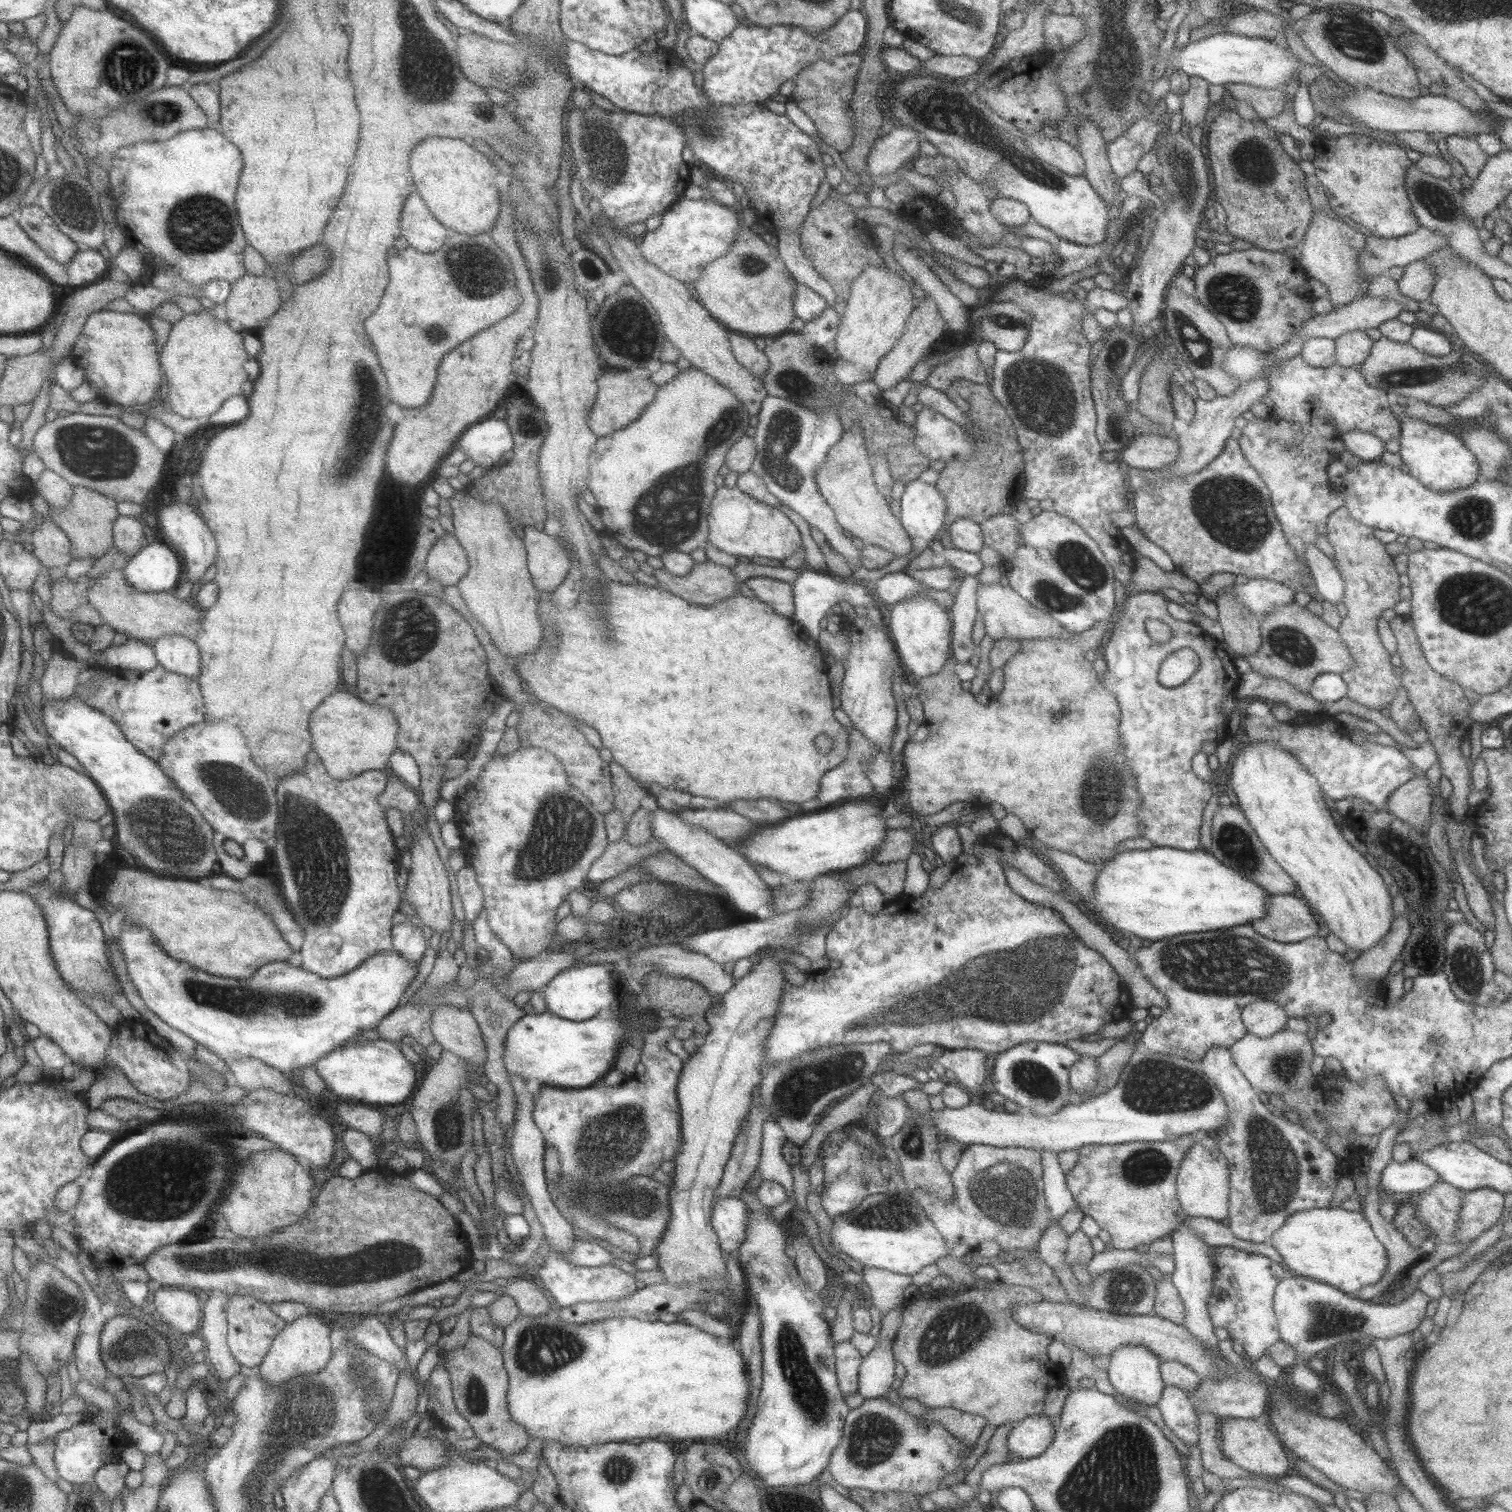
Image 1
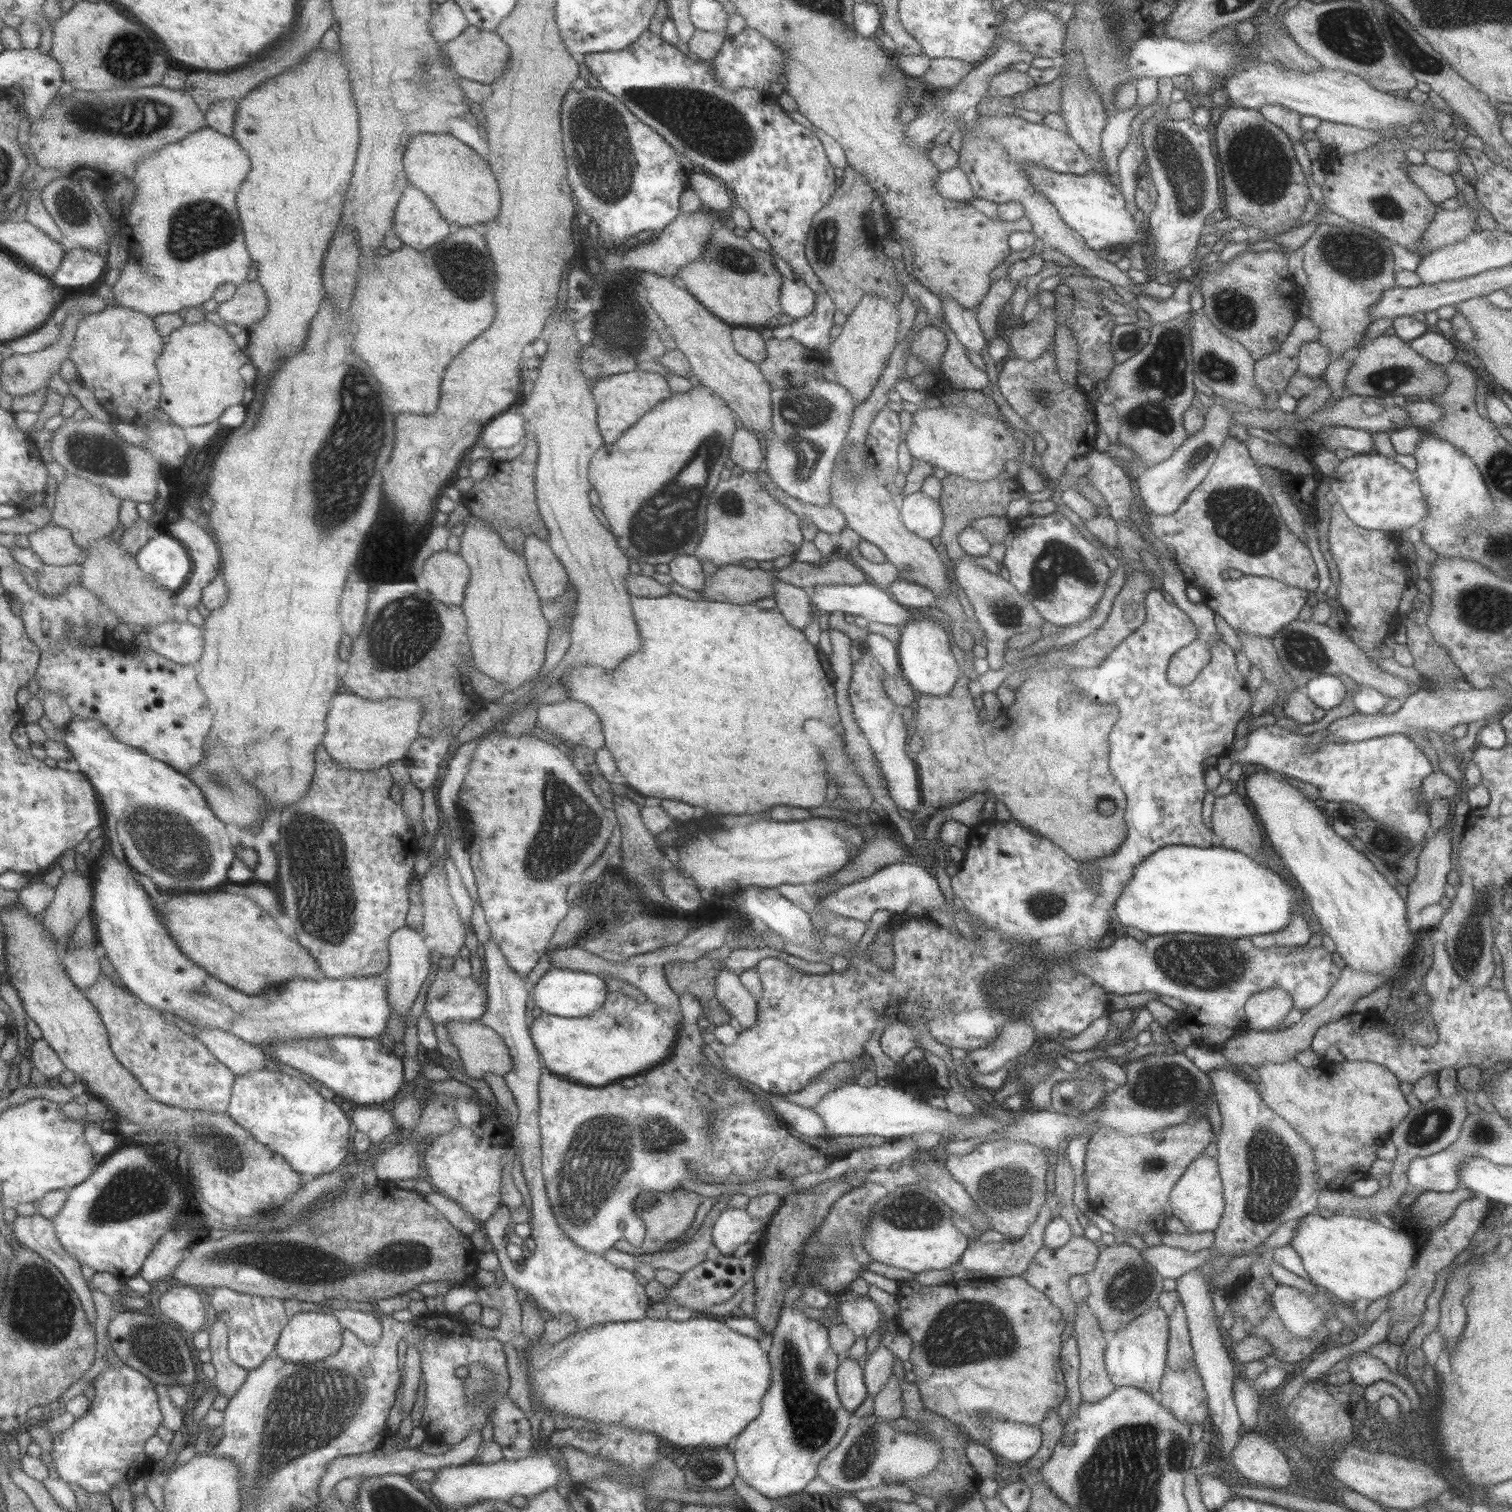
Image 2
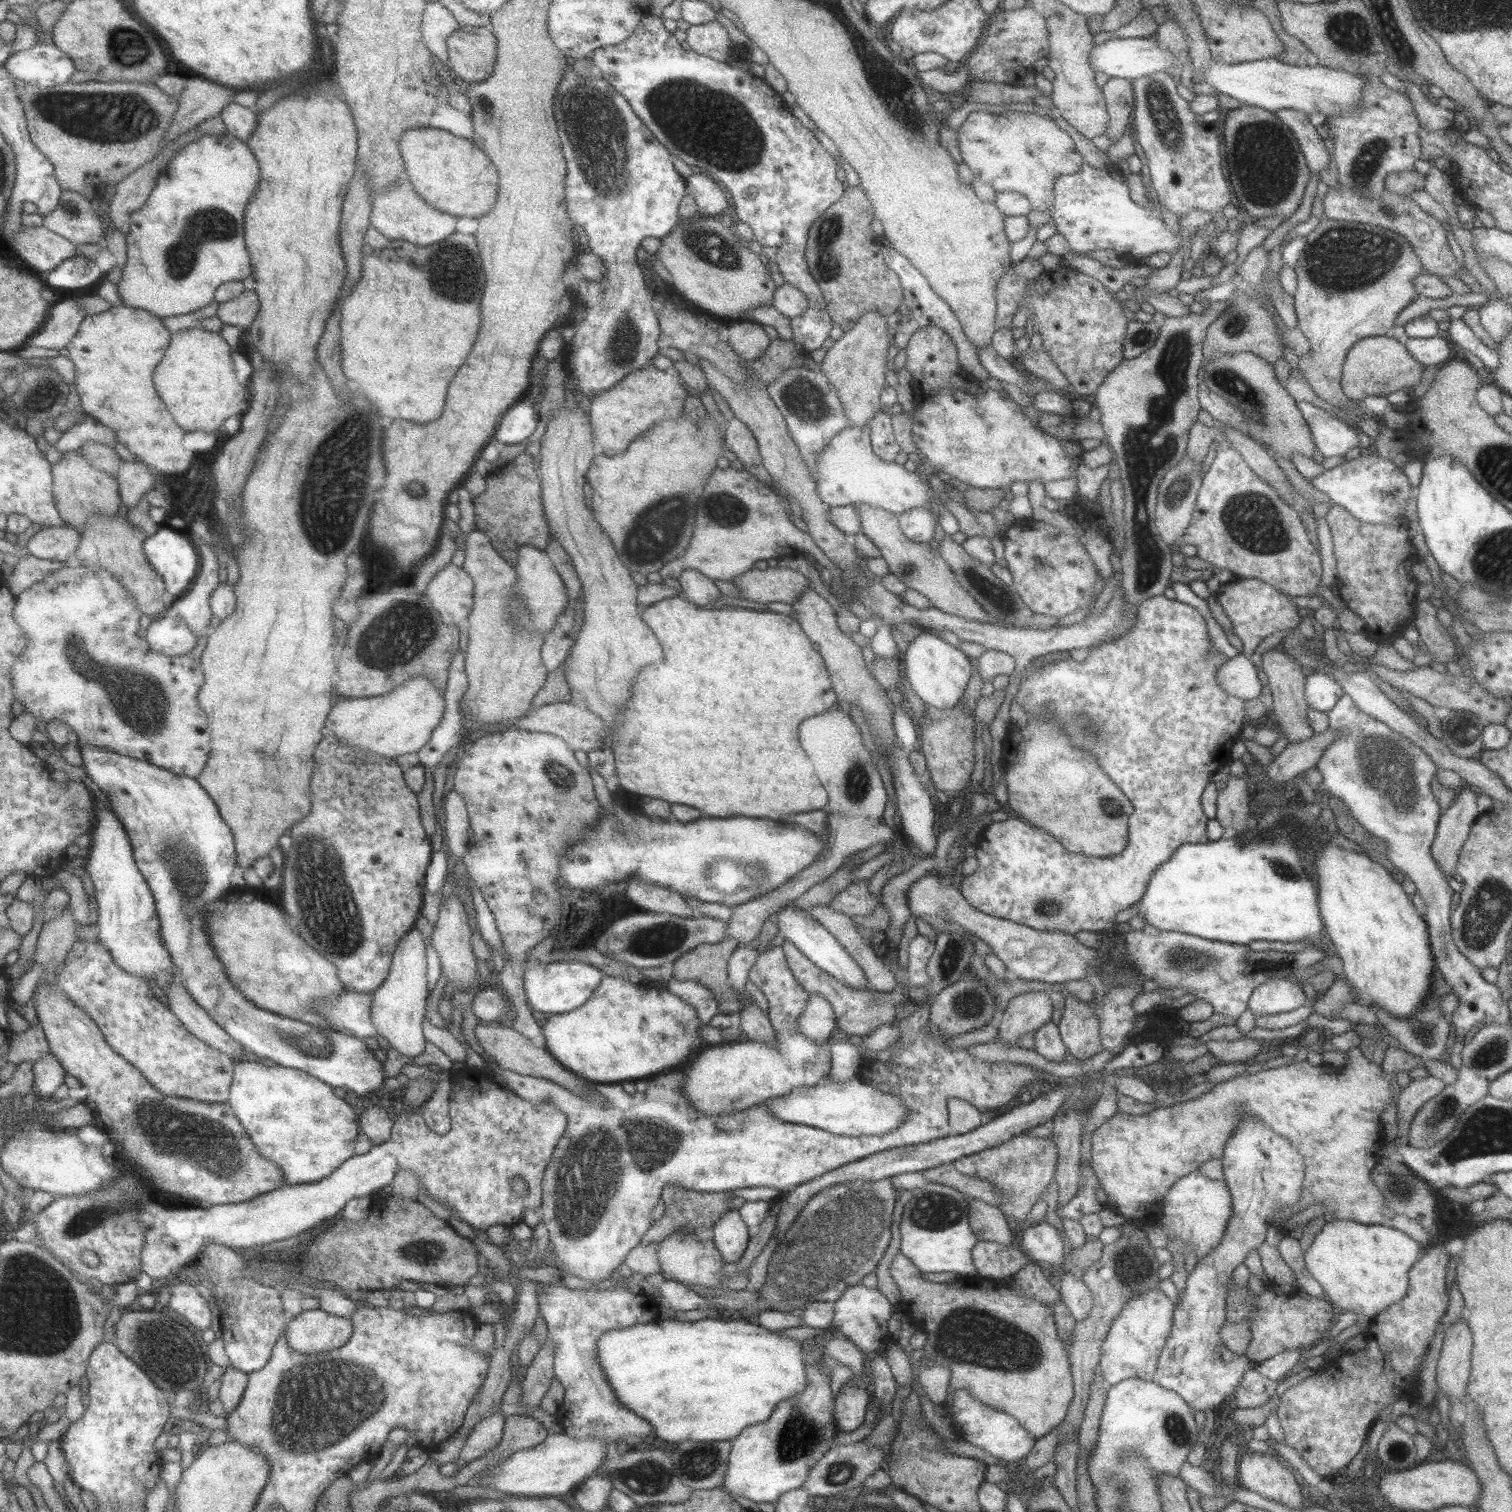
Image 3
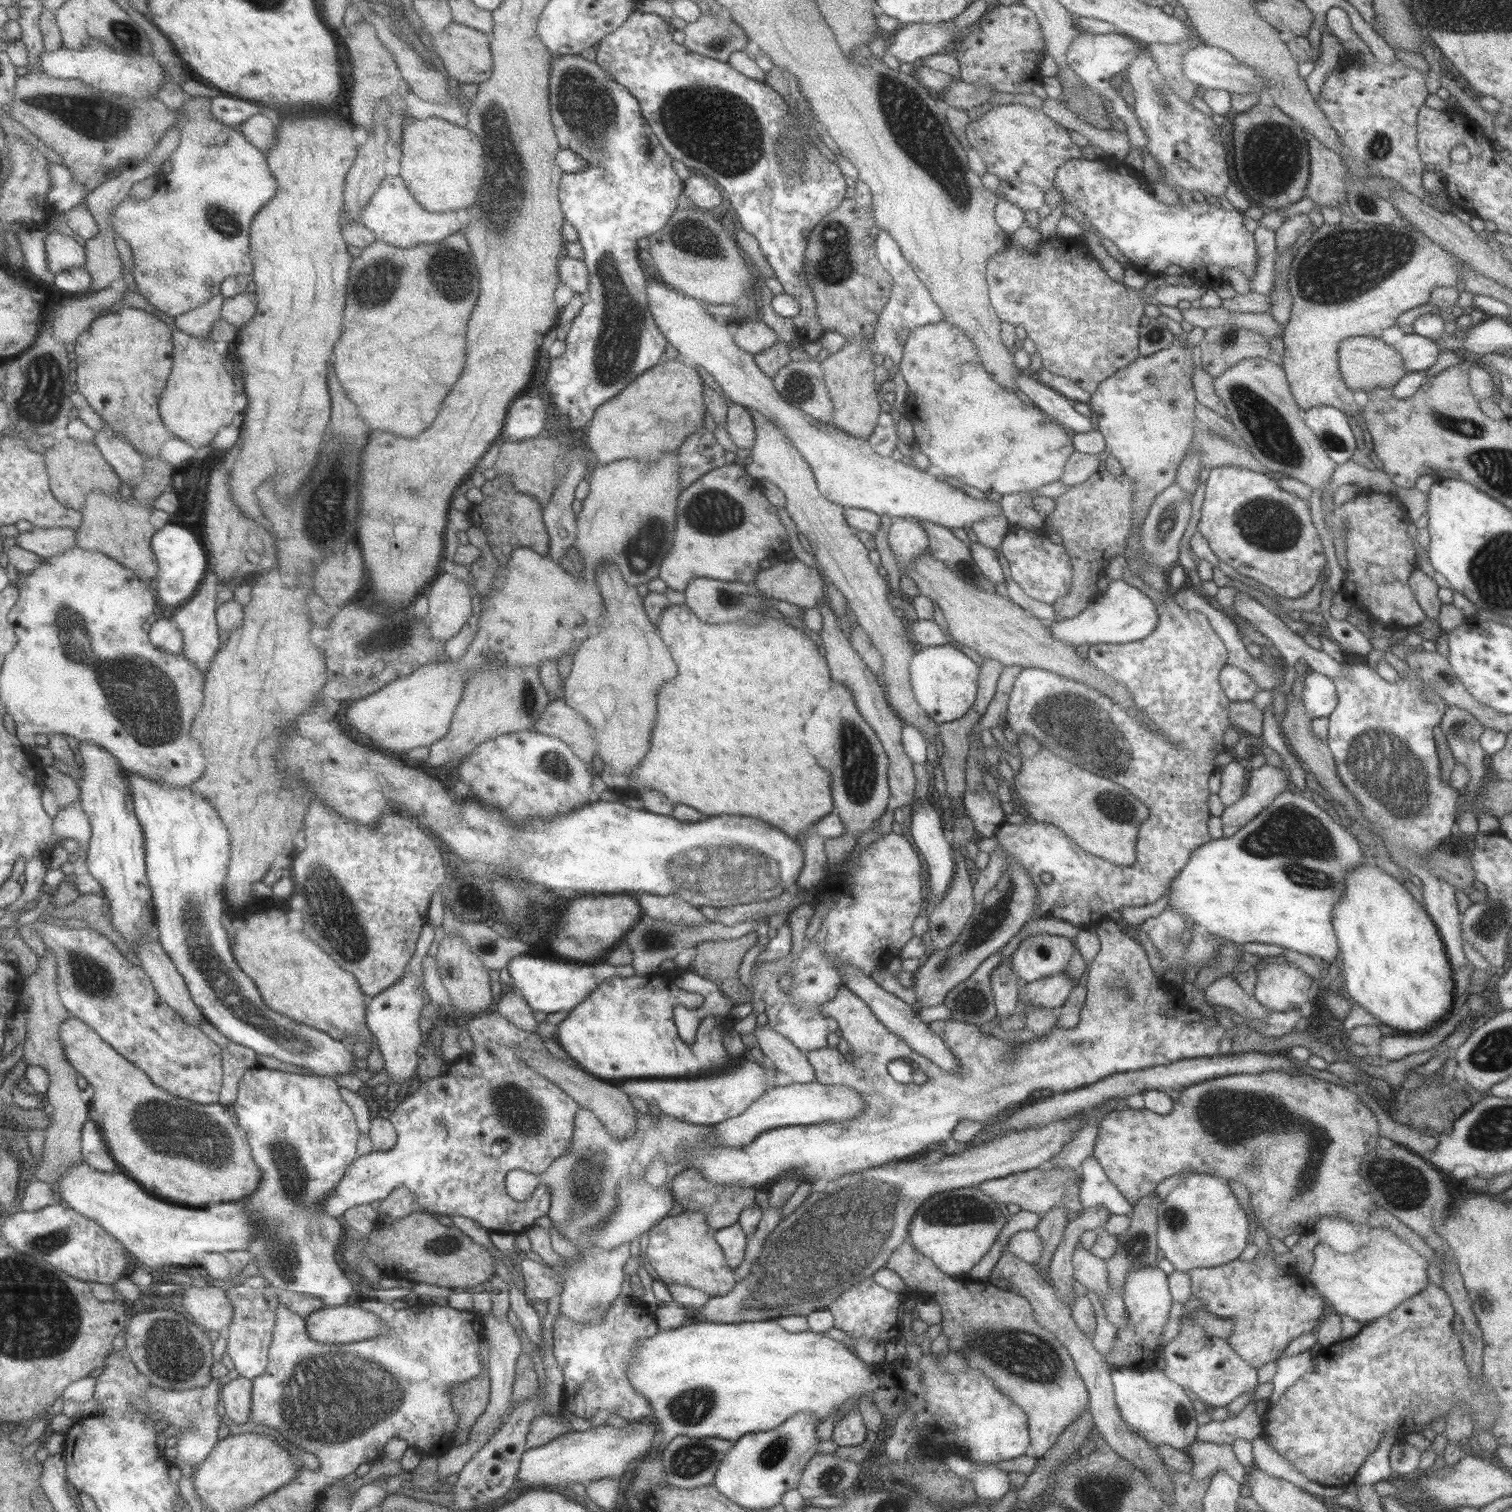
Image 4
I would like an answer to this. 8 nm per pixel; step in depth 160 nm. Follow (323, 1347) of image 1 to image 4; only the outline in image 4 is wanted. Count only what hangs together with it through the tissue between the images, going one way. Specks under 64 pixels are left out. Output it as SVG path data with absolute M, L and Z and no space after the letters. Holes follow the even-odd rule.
M356 1302L351 1305L322 1307L306 1316L308 1337L321 1344L354 1343L378 1335L386 1326L372 1312L360 1307Z

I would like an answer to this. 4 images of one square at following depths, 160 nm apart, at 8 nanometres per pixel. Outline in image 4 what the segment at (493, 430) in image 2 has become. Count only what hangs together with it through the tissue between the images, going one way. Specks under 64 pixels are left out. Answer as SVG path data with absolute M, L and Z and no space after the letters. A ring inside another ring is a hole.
M522 394L509 405L502 434L504 438L515 441L533 439L544 433L545 416L547 412L541 398Z

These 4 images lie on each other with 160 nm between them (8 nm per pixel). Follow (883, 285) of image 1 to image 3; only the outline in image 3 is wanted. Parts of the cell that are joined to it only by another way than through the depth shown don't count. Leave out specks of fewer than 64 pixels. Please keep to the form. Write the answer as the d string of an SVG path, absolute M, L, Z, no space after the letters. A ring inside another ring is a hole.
M864 312L850 329L834 340L833 345L826 350L826 355L820 364L820 371L835 387L839 400L844 408L849 426L863 426L879 411L881 389L886 385L885 362L887 362L886 316L878 312Z

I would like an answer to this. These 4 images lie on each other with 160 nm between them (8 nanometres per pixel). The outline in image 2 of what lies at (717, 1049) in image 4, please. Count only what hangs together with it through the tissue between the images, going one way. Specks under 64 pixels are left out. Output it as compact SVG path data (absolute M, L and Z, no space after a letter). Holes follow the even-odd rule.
M607 992L599 1010L587 1017L569 1019L542 1013L539 1018L532 1019L528 1023L528 1028L531 1043L543 1061L544 1071L583 1086L603 1086L625 1076L643 1074L648 1068L662 1061L675 1044L681 1018L680 1012L673 1013L648 1001L637 1003L627 995Z

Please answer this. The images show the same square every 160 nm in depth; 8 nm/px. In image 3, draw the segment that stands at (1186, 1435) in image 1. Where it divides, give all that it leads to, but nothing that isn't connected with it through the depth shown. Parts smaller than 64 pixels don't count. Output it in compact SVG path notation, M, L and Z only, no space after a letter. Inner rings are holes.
M1243 1112L1240 1121L1228 1136L1222 1148L1220 1158L1224 1183L1231 1197L1231 1216L1227 1219L1222 1239L1207 1255L1199 1257L1193 1270L1186 1275L1185 1290L1182 1293L1179 1306L1172 1314L1172 1325L1163 1350L1158 1356L1156 1371L1152 1381L1165 1390L1176 1392L1193 1410L1210 1410L1217 1406L1225 1396L1231 1396L1236 1390L1242 1372L1249 1368L1256 1368L1256 1363L1241 1354L1235 1354L1225 1348L1219 1331L1226 1316L1226 1298L1228 1282L1236 1266L1239 1266L1250 1250L1257 1251L1264 1243L1265 1230L1276 1226L1274 1214L1278 1206L1295 1206L1300 1200L1301 1186L1304 1178L1304 1164L1302 1156L1297 1154L1291 1143L1282 1136L1275 1134L1268 1124L1251 1116L1251 1112Z

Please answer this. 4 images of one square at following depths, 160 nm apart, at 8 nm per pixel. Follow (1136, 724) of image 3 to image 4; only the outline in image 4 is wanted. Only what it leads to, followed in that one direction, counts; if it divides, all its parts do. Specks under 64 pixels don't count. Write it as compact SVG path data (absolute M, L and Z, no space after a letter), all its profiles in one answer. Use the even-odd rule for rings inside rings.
M1167 594L1161 602L1154 605L1154 608L1157 613L1157 624L1149 636L1135 642L1113 646L1103 643L1089 645L1086 662L1101 670L1119 686L1129 690L1133 698L1133 708L1145 714L1149 720L1153 720L1159 732L1163 732L1162 735L1153 734L1139 720L1125 714L1121 706L1117 706L1113 700L1099 694L1083 681L1065 678L1042 668L1021 668L1013 681L1006 708L1006 724L1011 727L1017 738L1021 732L1030 734L1047 750L1071 760L1073 764L1079 764L1081 768L1097 776L1103 776L1119 784L1143 802L1148 813L1136 830L1135 860L1124 867L1099 859L1081 850L1059 828L1045 822L1035 823L1028 819L1018 824L1003 822L993 834L1002 852L987 854L988 863L979 869L975 883L972 884L975 903L981 902L997 884L1006 868L1006 862L1016 860L1036 888L1036 909L1030 920L1057 918L1077 928L1094 926L1113 911L1118 912L1125 907L1143 906L1159 900L1166 894L1171 879L1188 861L1191 851L1212 839L1207 835L1207 819L1210 817L1207 811L1207 797L1210 794L1207 780L1211 773L1218 770L1215 767L1215 756L1226 749L1222 741L1223 733L1229 727L1234 728L1228 717L1230 700L1223 694L1218 683L1219 671L1226 663L1226 648L1202 614L1197 611L1185 611L1179 607L1171 594ZM1041 872L1051 874L1052 879L1049 883L1043 883L1039 879Z

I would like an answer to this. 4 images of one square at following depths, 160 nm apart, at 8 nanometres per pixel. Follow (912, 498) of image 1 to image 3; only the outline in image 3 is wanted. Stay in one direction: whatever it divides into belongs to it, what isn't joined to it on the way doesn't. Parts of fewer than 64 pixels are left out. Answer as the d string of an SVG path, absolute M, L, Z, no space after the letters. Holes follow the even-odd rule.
M911 508L901 512L897 518L901 534L909 540L920 543L932 543L936 522L927 508Z

